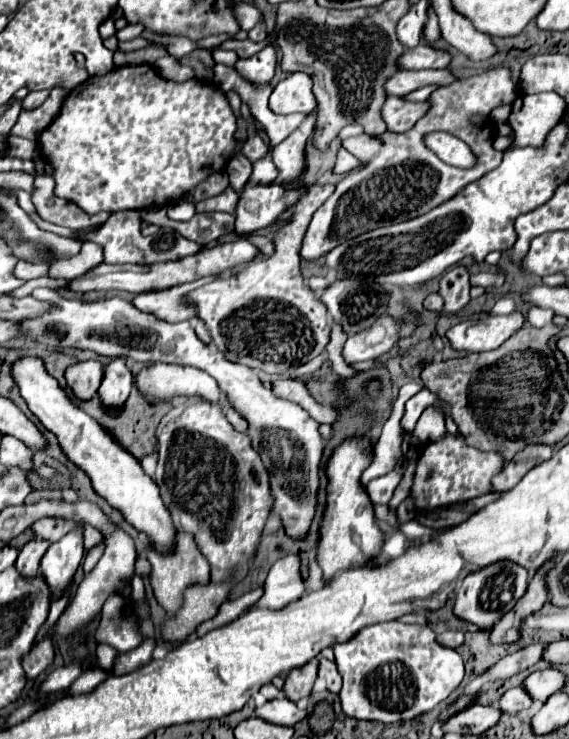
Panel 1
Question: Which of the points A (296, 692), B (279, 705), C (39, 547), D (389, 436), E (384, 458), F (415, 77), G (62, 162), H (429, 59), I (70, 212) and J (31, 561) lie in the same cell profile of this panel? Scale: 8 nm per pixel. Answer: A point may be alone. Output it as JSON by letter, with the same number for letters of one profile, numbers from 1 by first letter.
{"A":1,"B":2,"C":3,"D":4,"E":4,"F":5,"G":6,"H":7,"I":8,"J":3}

